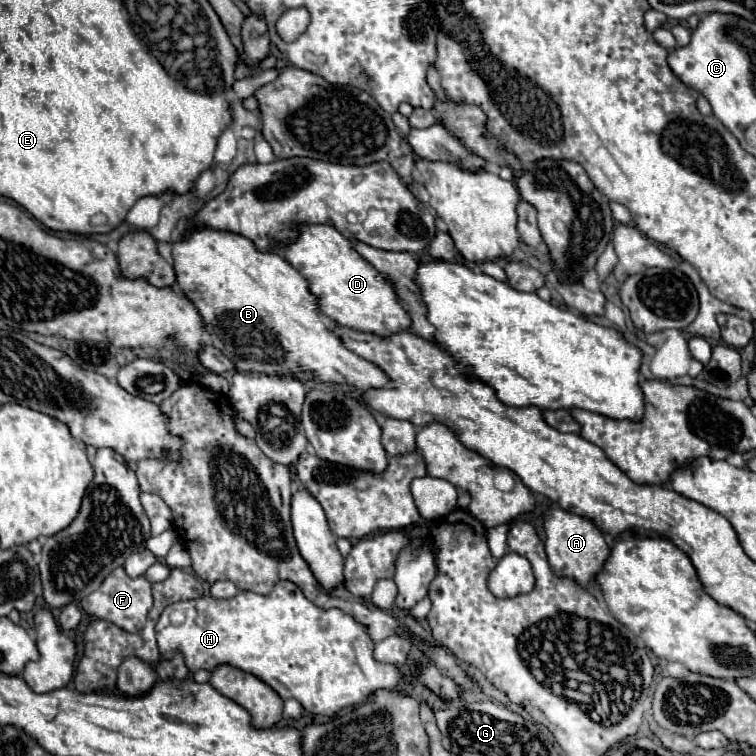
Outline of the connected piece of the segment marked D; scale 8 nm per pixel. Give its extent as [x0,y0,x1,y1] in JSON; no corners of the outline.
[285,225,411,337]

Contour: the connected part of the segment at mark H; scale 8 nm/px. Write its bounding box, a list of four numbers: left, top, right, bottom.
[155,581,403,715]

